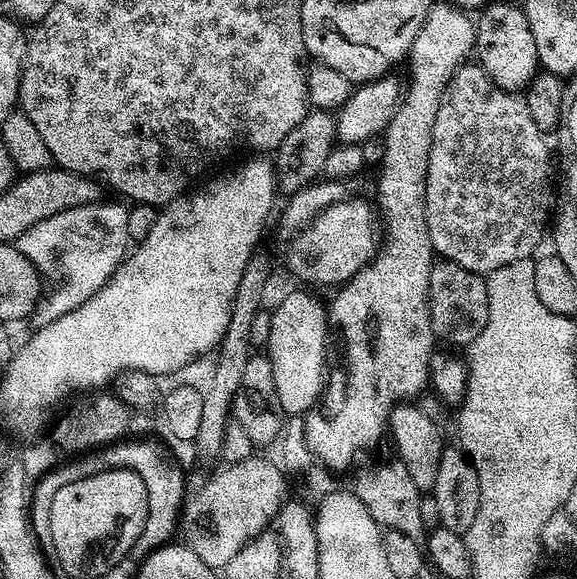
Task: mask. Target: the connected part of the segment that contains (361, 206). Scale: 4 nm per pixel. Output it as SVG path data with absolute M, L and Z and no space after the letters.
M348 196L346 199L337 201L332 205L325 207L324 209L320 210L318 214L299 233L295 234L294 237L290 238L289 244L291 245L287 249L287 269L286 272L290 274L292 273L293 276L296 277L296 282L302 283L304 286L307 287L315 287L311 285L331 285L330 287L338 287L343 284L344 281L347 281L355 272L358 271L363 265L366 265L368 261L371 260L372 257L375 256L377 252L377 217L376 214L373 212L372 206L371 209L369 206L366 205L365 202L362 201L359 197L351 197Z

